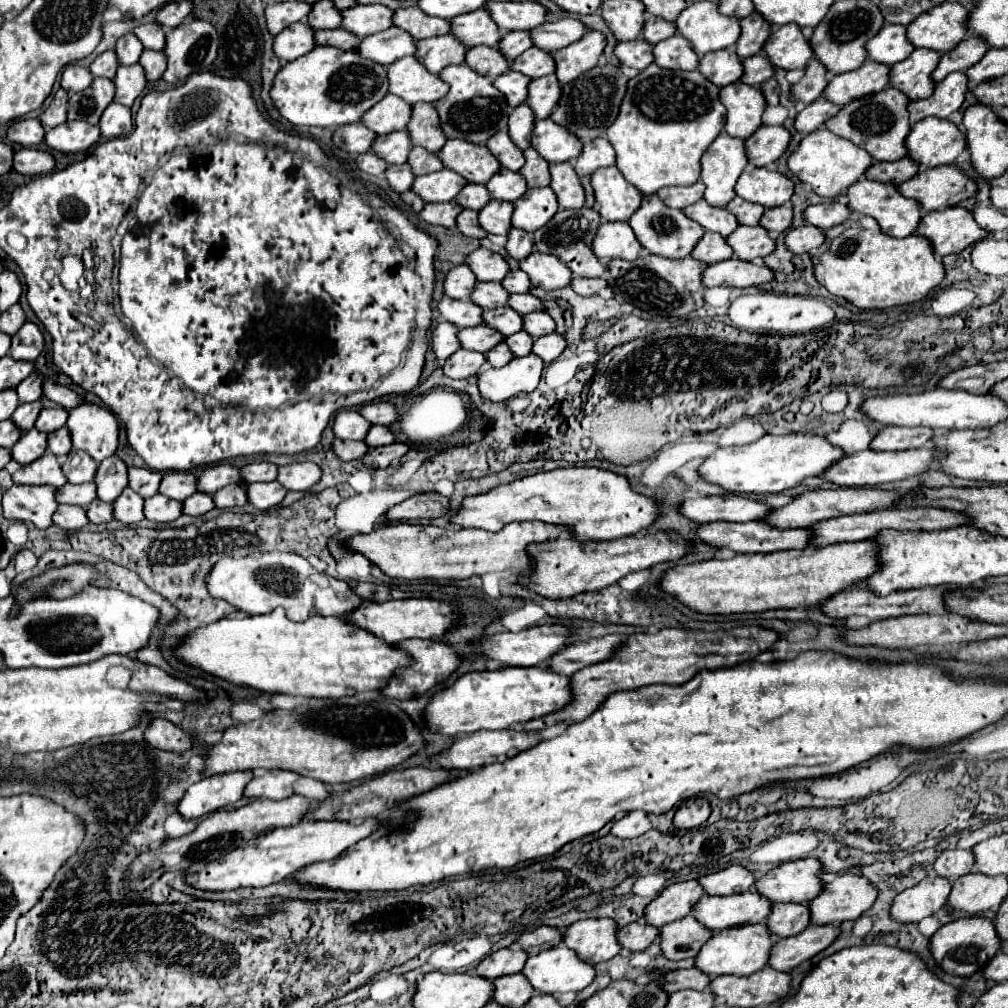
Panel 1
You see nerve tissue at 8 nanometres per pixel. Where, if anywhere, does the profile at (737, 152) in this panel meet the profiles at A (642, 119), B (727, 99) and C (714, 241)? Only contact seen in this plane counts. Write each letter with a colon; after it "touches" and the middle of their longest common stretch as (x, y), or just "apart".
A: touches (703, 153)
B: touches (733, 136)
C: apart

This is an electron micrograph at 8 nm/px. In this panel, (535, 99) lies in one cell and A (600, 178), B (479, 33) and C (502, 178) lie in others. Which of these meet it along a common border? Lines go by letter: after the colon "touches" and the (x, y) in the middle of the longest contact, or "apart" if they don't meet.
A: apart
B: apart
C: apart

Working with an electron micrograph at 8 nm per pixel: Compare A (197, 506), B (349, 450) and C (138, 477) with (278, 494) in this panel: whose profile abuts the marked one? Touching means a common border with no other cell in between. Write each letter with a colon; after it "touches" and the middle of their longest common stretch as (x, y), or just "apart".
A: apart
B: apart
C: apart

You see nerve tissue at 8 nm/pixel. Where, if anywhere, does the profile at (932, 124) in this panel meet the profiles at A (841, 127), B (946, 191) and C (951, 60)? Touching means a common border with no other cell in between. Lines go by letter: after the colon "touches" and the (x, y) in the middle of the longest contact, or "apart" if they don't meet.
A: touches (904, 139)
B: touches (936, 166)
C: apart

